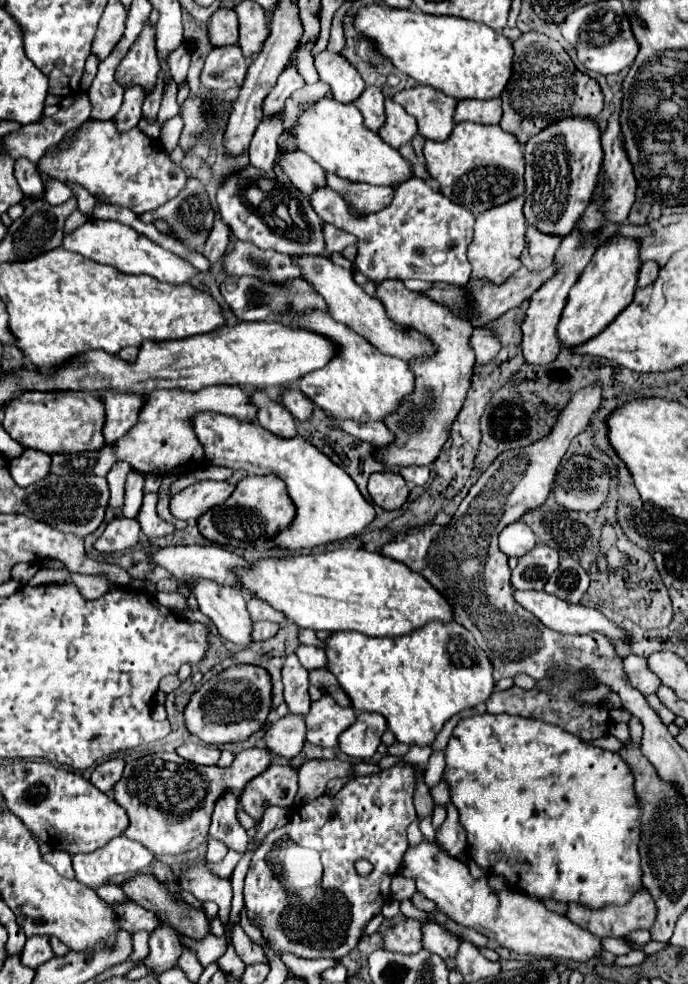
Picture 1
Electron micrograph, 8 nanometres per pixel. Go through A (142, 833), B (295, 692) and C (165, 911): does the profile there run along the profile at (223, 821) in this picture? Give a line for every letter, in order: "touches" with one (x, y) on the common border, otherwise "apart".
A: touches (214, 806)
B: apart
C: apart

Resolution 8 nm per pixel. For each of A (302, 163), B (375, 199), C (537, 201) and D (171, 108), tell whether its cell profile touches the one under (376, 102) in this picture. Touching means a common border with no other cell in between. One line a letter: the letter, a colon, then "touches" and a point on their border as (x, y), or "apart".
A: apart
B: apart
C: apart
D: apart

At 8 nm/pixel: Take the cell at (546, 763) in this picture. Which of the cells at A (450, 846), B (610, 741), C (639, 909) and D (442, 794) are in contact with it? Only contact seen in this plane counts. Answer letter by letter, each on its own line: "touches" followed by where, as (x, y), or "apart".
A: touches (461, 823)
B: touches (602, 748)
C: touches (604, 904)
D: touches (449, 788)

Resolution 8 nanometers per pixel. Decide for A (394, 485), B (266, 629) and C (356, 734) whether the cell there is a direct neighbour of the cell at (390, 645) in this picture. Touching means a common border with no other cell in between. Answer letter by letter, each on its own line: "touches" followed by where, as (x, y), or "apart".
A: apart
B: apart
C: touches (378, 713)

